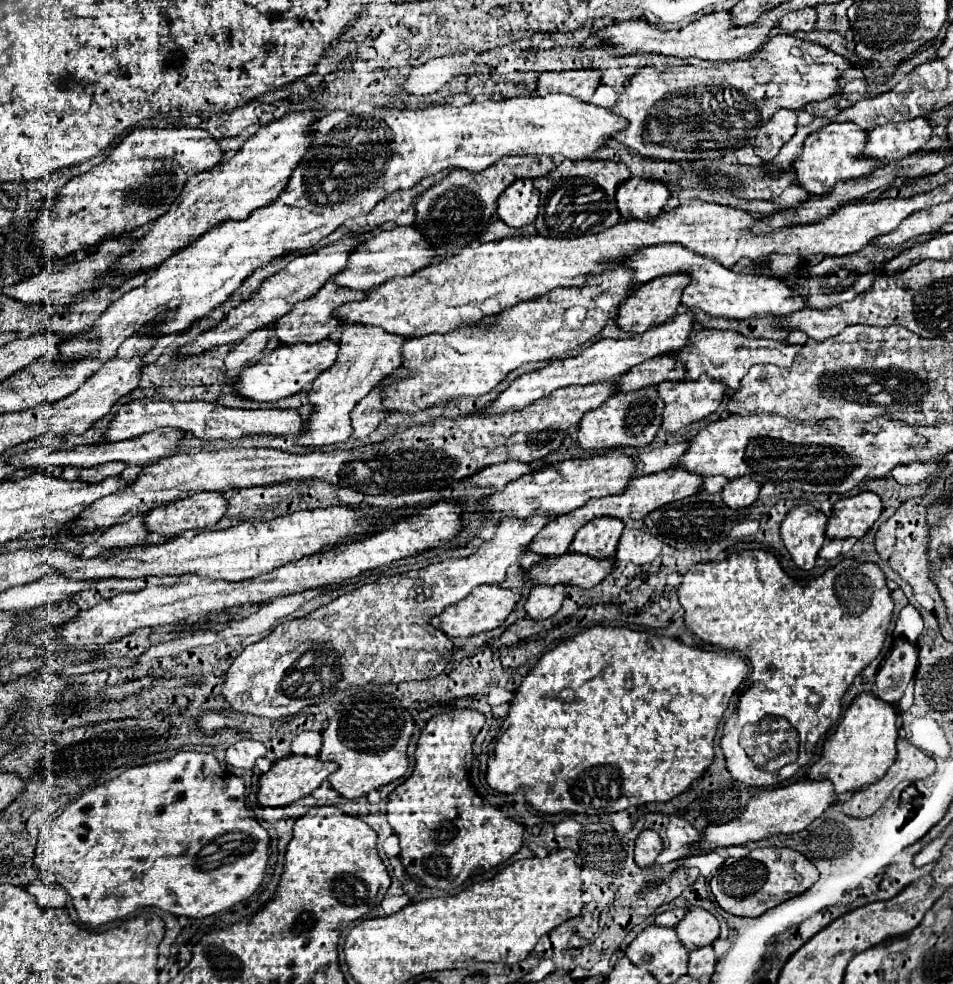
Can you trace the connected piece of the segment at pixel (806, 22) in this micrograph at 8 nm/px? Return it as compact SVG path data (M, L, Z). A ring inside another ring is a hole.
M808 7L808 9L800 9L796 13L788 13L780 19L780 29L784 29L786 33L794 33L794 31L812 31L816 25L816 9Z

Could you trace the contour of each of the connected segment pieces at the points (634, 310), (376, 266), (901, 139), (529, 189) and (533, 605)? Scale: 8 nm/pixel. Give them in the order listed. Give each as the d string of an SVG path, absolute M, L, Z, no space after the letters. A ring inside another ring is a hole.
M672 273L672 275L656 277L656 279L648 281L648 285L640 285L640 289L634 289L634 293L624 301L624 305L620 305L616 323L624 331L644 333L646 329L650 329L654 325L660 325L660 323L664 323L668 319L672 319L676 315L678 305L680 305L682 291L684 291L684 287L688 283L690 283L690 275L688 273Z
M414 225L394 227L394 229L380 231L372 237L368 237L364 241L364 245L360 245L352 253L346 269L340 271L334 277L334 281L342 287L372 291L372 289L376 289L378 285L382 285L384 281L388 281L392 277L408 277L408 275L428 267L434 253L436 253L436 247L428 239L424 239L424 233L418 227L414 227Z
M916 117L900 123L878 125L868 133L868 145L864 149L866 157L902 161L914 151L922 149L932 137L932 125L924 117Z
M518 179L514 181L500 197L498 197L498 217L510 225L510 227L524 227L524 225L530 225L534 219L536 219L536 213L538 213L538 201L540 201L540 193L538 189L532 185L532 179Z
M536 585L528 595L524 609L528 617L534 621L548 619L560 611L564 595L566 595L564 585Z

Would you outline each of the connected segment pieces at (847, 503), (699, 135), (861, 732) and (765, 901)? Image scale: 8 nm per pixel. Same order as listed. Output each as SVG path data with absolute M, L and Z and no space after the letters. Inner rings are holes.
M860 493L850 499L840 499L832 507L828 519L826 537L828 539L848 539L864 537L868 529L876 523L882 511L882 501L876 493Z
M776 35L750 59L720 67L702 69L696 65L680 65L666 71L640 67L610 109L630 121L630 127L616 133L614 139L648 159L658 157L688 163L720 159L726 151L750 145L776 109L786 107L796 111L812 101L834 97L844 71L852 67L856 65L846 57L792 35Z
M860 693L844 711L836 731L824 741L822 757L808 771L810 779L830 779L836 793L864 789L876 783L896 759L898 711L874 693Z
M764 847L764 849L752 849L744 859L738 859L718 871L712 881L712 893L718 901L718 905L740 917L758 917L766 913L768 909L780 905L782 901L804 893L808 887L812 887L818 881L818 869L798 851L792 849L776 849L776 847Z

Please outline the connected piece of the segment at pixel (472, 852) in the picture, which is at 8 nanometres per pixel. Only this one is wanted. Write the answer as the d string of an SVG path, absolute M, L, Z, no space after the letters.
M460 709L458 713L446 719L432 717L420 735L420 741L414 753L416 765L414 765L412 775L388 795L386 817L400 839L400 847L402 847L400 861L406 873L414 879L420 879L420 883L426 887L452 891L460 887L474 871L492 869L504 863L522 845L524 827L508 819L501 808L490 804L484 805L486 799L479 796L469 781L472 743L482 727L484 727L484 715L472 709Z

